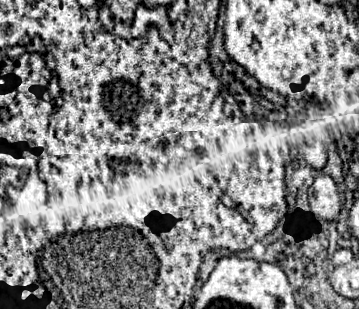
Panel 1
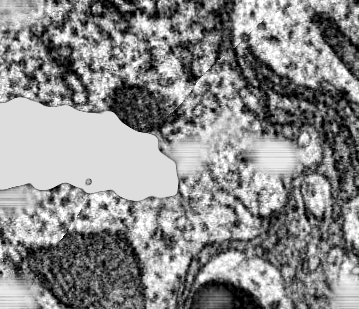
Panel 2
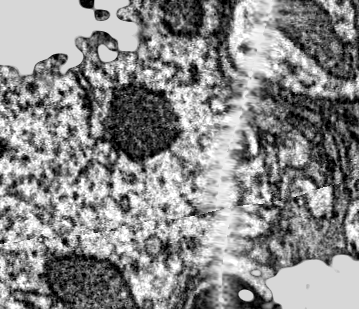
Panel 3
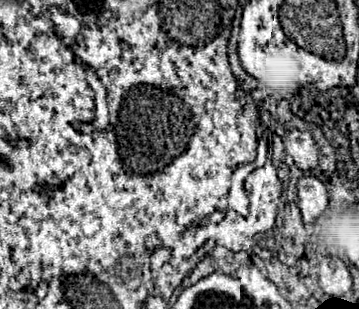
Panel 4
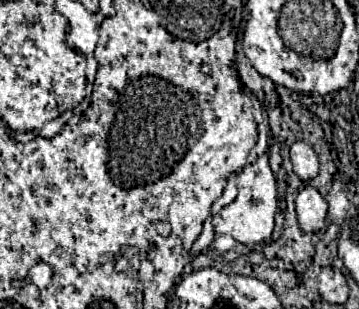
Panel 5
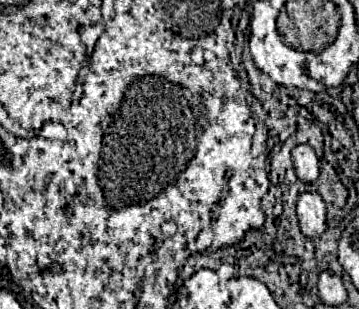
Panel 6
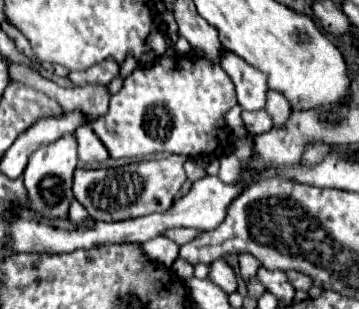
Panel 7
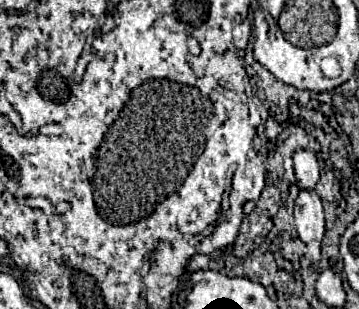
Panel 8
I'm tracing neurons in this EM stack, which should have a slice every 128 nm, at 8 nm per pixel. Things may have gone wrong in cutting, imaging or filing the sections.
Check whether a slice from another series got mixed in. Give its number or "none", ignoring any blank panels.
7

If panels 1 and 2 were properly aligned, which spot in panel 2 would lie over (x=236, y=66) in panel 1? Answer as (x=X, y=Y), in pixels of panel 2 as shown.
(x=259, y=57)

